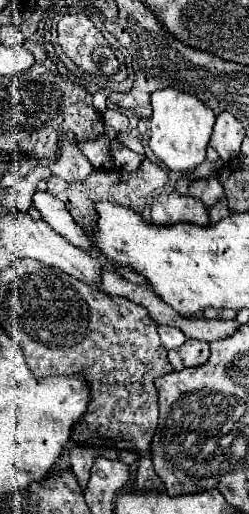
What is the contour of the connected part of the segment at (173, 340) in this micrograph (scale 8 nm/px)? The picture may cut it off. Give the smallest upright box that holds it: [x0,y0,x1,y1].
[159,325,187,349]

